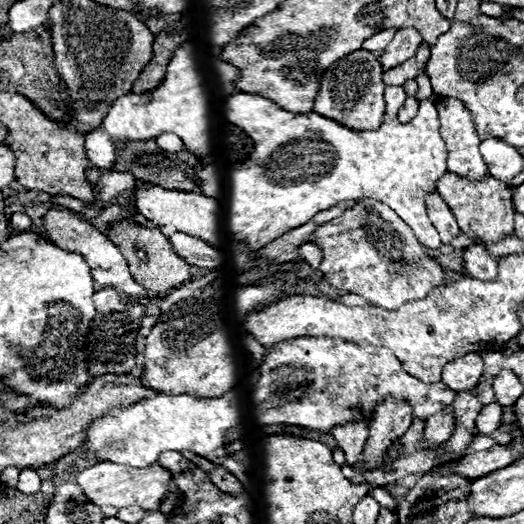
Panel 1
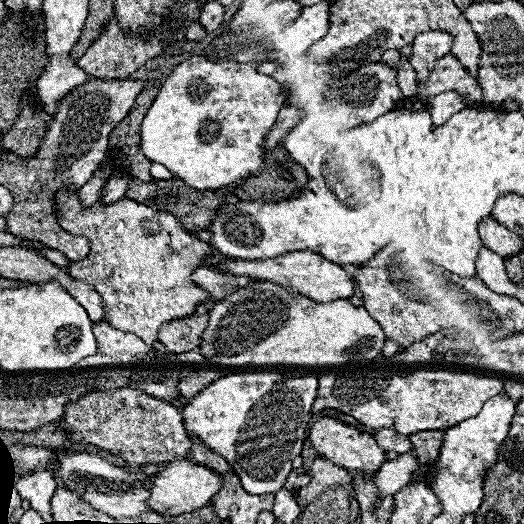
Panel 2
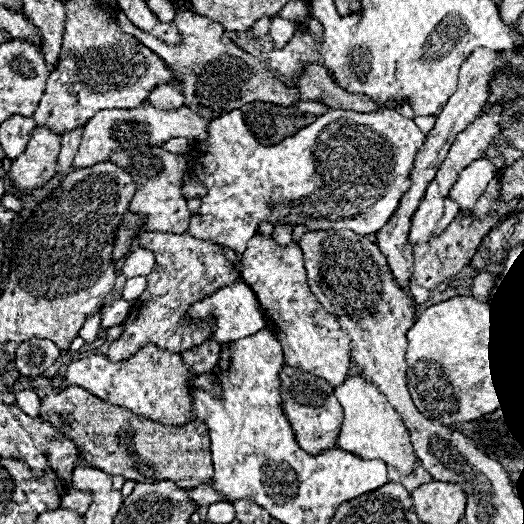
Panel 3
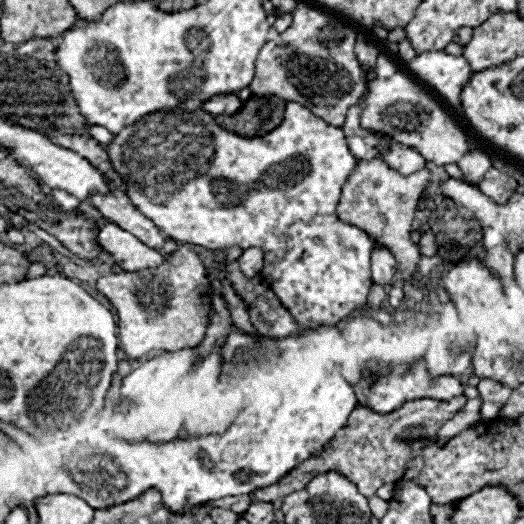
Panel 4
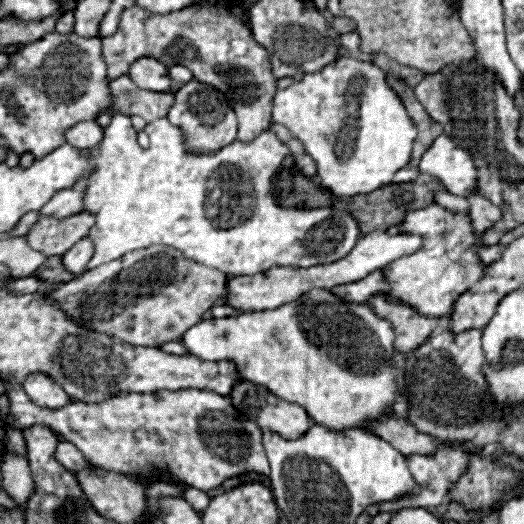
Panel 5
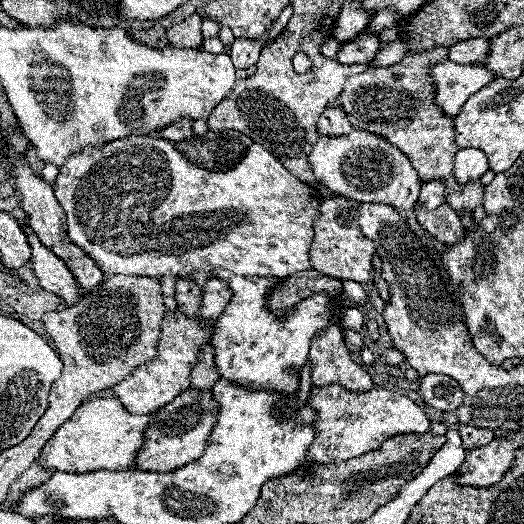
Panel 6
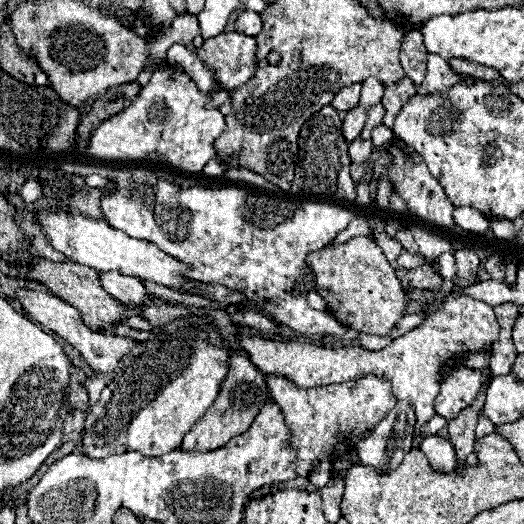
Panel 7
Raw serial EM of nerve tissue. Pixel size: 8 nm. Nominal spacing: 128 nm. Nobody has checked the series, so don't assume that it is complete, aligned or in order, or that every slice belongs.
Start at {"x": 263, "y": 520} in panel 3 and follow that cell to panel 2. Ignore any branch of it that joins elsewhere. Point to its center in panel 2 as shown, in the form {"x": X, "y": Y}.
{"x": 199, "y": 454}

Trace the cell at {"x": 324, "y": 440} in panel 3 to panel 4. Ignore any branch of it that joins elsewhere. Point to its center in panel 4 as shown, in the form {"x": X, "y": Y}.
{"x": 249, "y": 368}

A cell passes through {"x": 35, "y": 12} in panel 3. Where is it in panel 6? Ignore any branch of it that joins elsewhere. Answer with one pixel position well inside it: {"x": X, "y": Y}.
{"x": 467, "y": 55}

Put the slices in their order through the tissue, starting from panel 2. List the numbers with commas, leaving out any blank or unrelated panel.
2, 5, 1, 7, 4, 6, 3

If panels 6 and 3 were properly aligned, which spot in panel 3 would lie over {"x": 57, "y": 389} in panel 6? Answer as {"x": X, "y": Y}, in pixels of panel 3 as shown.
{"x": 395, "y": 362}

